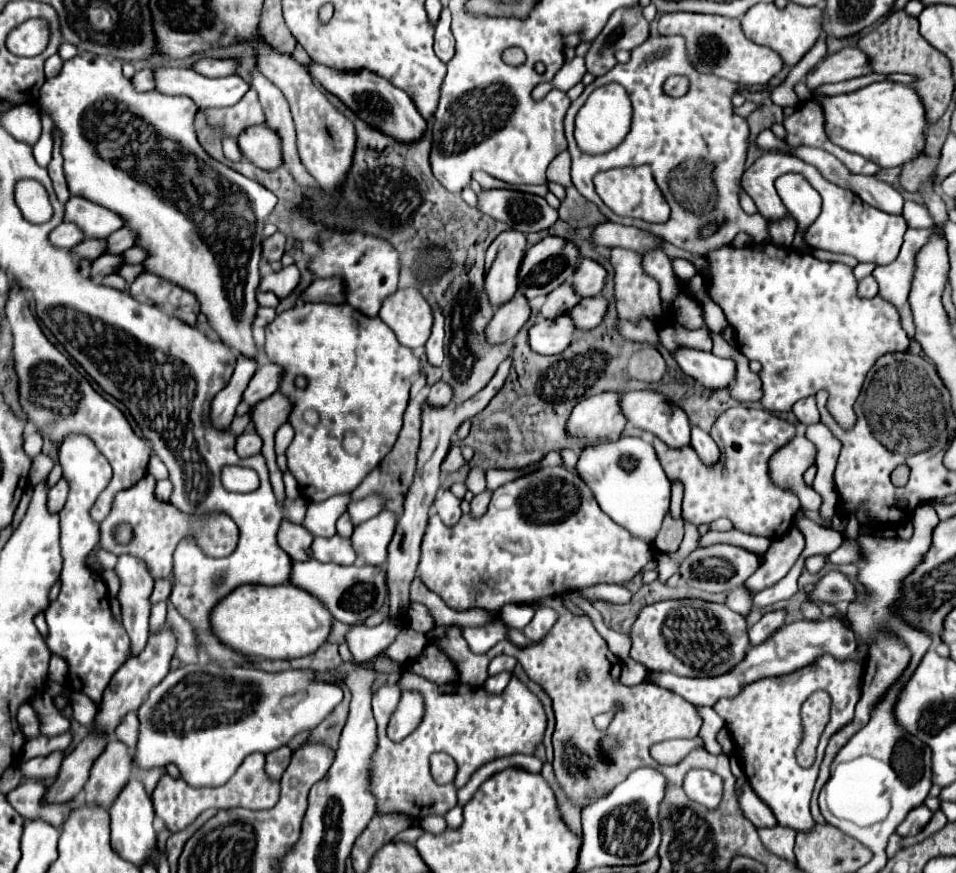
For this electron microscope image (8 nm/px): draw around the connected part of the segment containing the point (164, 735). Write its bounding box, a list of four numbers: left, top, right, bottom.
[133,665,343,787]

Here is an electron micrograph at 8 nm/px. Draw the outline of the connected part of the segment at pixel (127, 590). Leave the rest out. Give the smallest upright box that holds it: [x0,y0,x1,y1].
[115,555,153,655]

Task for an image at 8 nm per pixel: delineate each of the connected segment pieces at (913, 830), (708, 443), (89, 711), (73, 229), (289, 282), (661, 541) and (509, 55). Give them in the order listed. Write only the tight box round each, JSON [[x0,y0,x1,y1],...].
[[897,805,933,837],[691,427,719,465],[67,691,97,727],[49,223,85,247],[259,265,301,299],[653,513,683,553],[503,49,525,65]]

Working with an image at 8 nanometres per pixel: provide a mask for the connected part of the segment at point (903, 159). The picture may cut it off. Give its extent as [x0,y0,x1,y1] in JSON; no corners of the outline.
[815,81,927,167]

